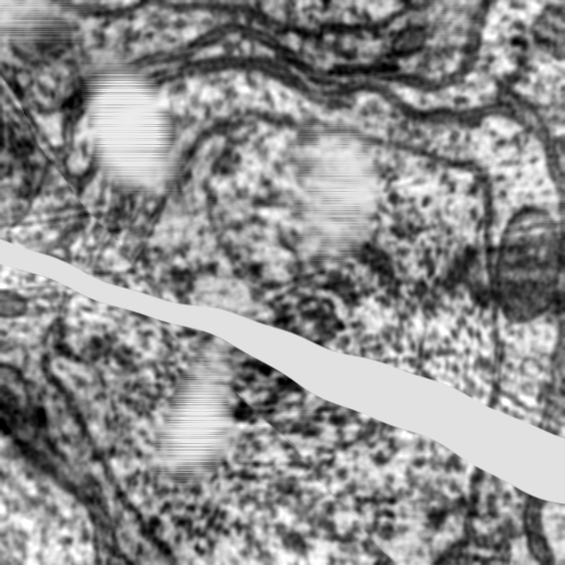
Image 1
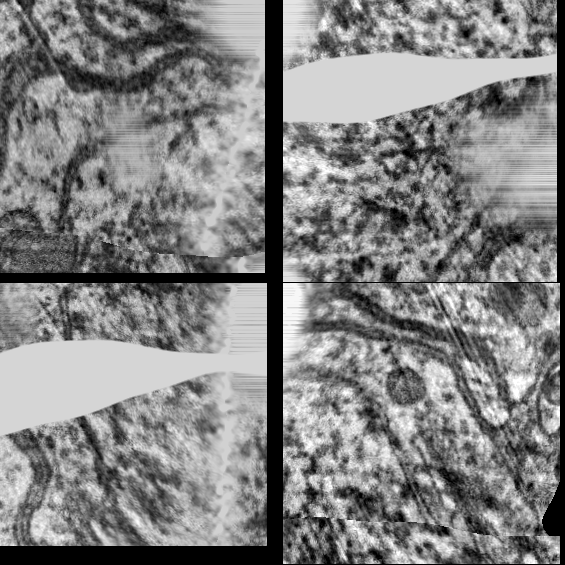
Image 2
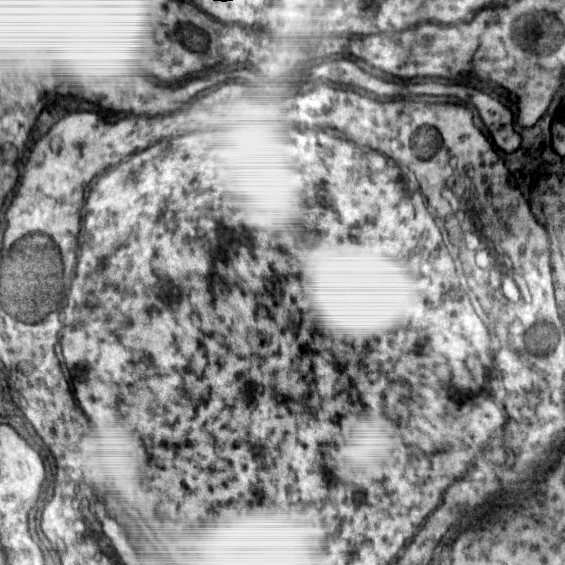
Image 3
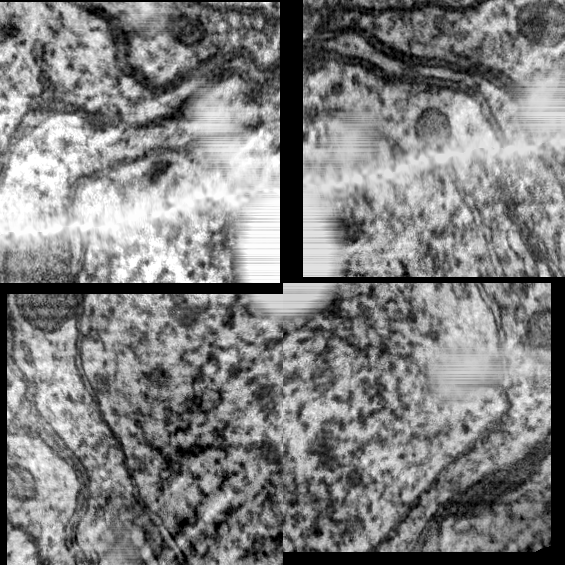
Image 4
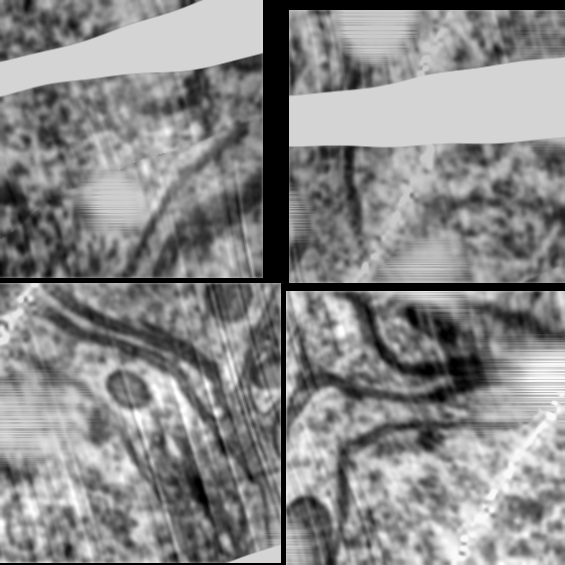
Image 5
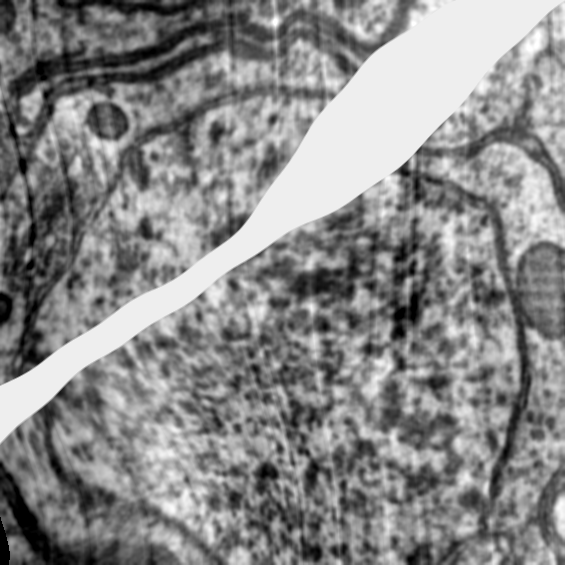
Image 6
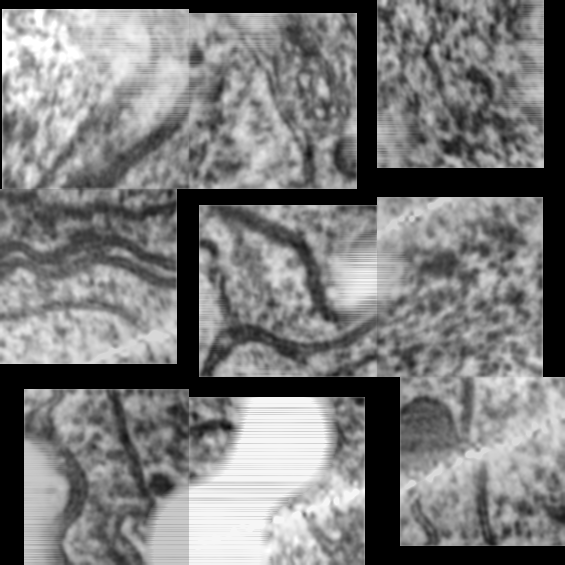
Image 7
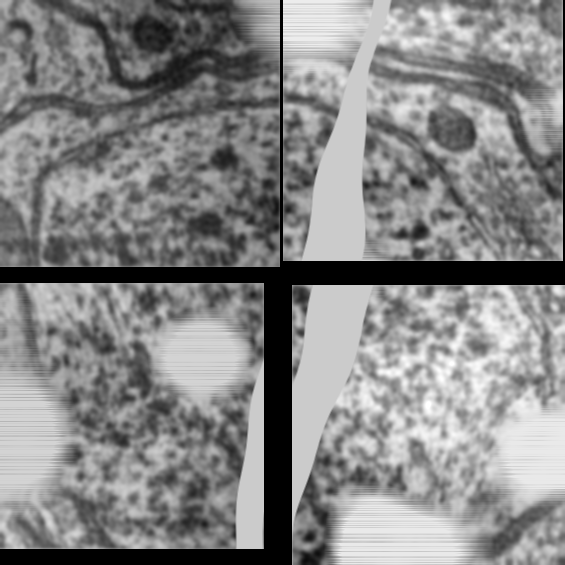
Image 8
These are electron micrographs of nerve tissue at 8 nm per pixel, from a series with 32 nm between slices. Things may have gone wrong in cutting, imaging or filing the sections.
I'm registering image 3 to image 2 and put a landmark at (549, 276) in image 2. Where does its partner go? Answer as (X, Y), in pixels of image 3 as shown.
(516, 557)

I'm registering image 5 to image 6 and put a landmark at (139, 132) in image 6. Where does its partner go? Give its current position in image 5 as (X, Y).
(95, 390)

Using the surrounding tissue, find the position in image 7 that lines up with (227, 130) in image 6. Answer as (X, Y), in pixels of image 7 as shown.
(102, 334)

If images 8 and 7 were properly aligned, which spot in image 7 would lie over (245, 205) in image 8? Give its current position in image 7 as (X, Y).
(480, 238)

